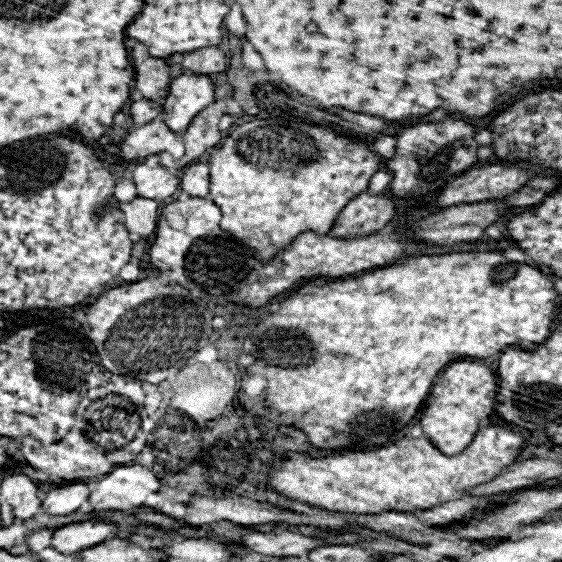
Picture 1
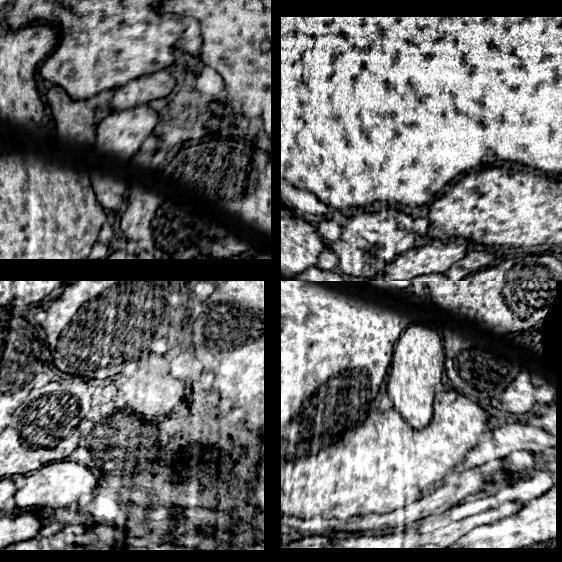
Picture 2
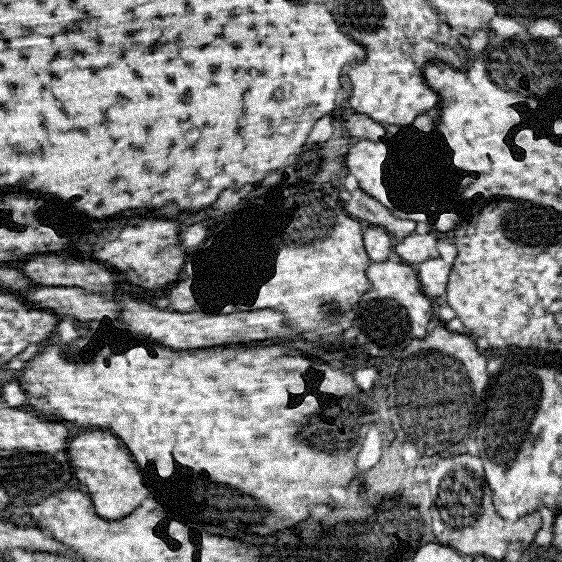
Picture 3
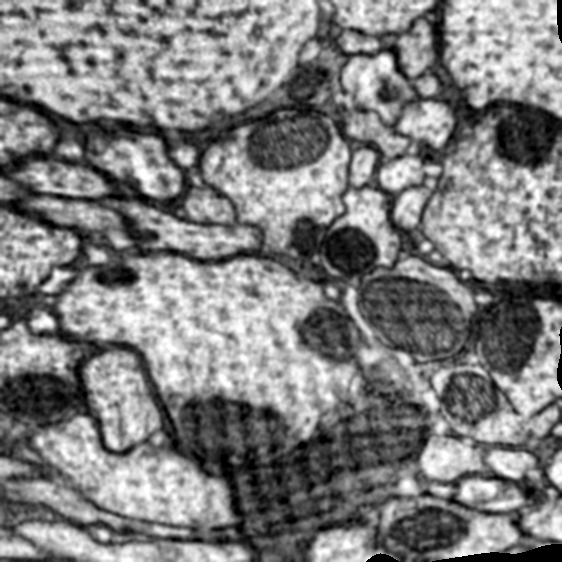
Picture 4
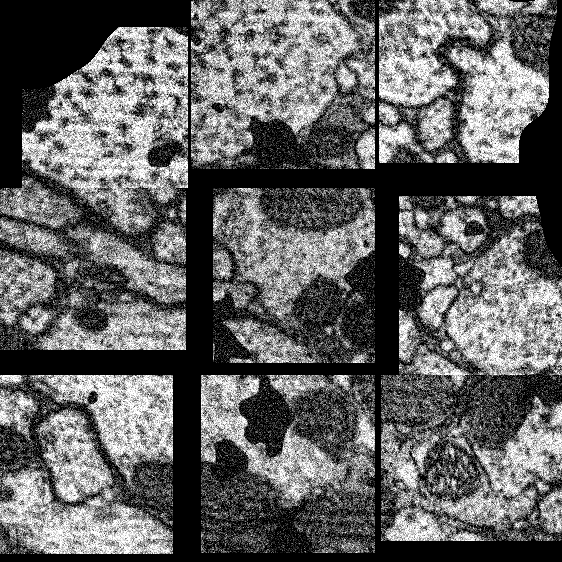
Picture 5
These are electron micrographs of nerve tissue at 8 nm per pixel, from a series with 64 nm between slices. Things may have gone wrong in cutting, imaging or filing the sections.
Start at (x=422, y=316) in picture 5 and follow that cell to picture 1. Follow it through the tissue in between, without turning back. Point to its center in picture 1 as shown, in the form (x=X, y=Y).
(x=140, y=215)

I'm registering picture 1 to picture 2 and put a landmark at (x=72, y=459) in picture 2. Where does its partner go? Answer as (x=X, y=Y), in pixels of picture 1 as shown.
(x=142, y=460)

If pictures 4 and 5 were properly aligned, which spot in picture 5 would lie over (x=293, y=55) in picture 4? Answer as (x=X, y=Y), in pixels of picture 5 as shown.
(x=306, y=111)

